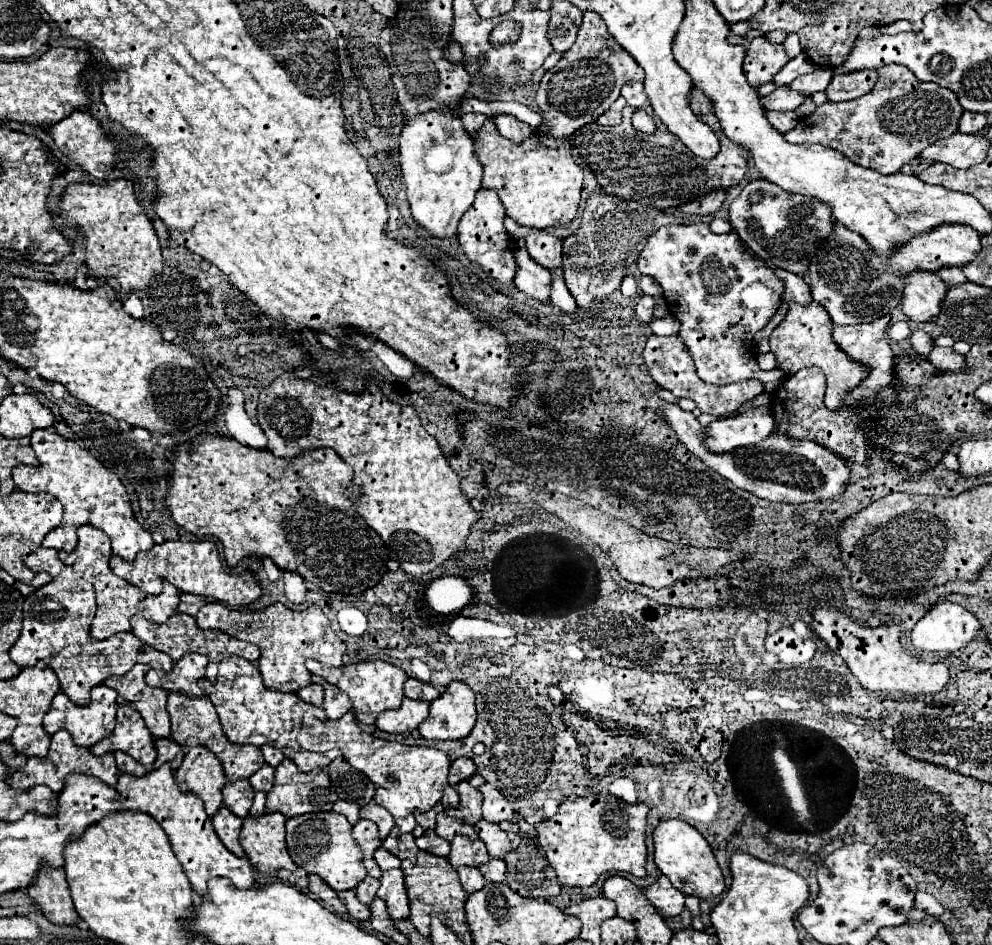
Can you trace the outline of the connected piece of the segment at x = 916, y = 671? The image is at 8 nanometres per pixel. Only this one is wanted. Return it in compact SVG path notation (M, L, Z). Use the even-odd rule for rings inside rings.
M831 606L815 608L811 628L817 632L827 646L845 658L847 668L859 680L865 690L879 692L903 692L903 694L935 694L943 690L949 682L949 668L943 662L927 664L911 654L907 654L899 644L899 628L895 624L881 624L879 628L863 626L855 620L849 620L845 614L833 610Z

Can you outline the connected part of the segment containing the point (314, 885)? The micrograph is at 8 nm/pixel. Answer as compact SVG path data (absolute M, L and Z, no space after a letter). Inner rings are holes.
M309 876L309 892L313 892L321 902L325 902L327 906L331 906L331 908L339 908L339 900L337 900L337 892L335 890L331 890L329 888L329 884L323 880L323 878L319 878L319 876Z

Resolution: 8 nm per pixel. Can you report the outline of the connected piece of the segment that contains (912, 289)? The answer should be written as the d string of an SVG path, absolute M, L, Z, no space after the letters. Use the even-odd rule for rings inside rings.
M911 270L905 274L903 286L903 312L915 322L927 322L939 314L939 304L947 292L937 272Z

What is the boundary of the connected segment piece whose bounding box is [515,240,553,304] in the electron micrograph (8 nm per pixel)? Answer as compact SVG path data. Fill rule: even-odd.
M515 240L515 258L517 258L515 286L521 292L525 292L529 298L549 304L549 292L551 292L551 282L553 282L551 272L531 260L531 256L525 250L523 240Z

